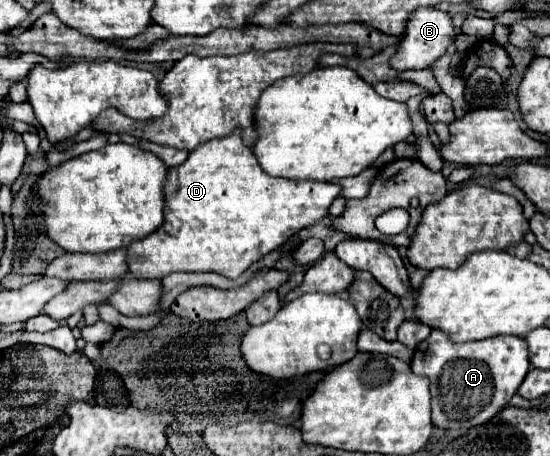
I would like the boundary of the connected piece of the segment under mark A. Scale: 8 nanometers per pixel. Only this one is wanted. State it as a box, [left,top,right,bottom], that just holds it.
[410,331,530,429]

